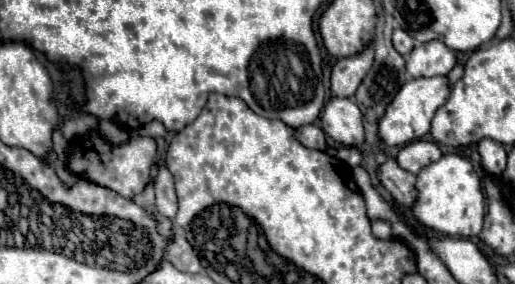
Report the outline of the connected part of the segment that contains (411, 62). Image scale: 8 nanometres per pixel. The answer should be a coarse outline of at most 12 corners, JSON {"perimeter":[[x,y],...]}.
{"perimeter":[[443,42],[417,44],[407,58],[413,78],[445,76],[457,58]]}

